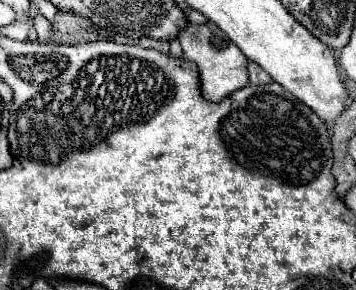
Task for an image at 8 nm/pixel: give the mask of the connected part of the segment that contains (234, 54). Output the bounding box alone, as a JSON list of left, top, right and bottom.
[178,23,248,103]

